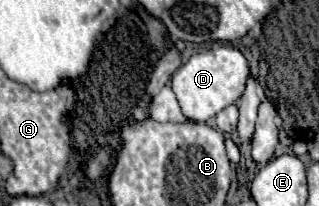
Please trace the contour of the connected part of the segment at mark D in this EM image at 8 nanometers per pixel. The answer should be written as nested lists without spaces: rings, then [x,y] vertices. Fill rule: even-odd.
[[[216,45],[208,51],[194,53],[174,75],[172,75],[172,91],[180,103],[182,113],[198,123],[204,123],[212,119],[218,111],[222,111],[226,105],[232,105],[240,99],[246,77],[250,73],[248,61],[244,55],[232,47],[232,45]]]

